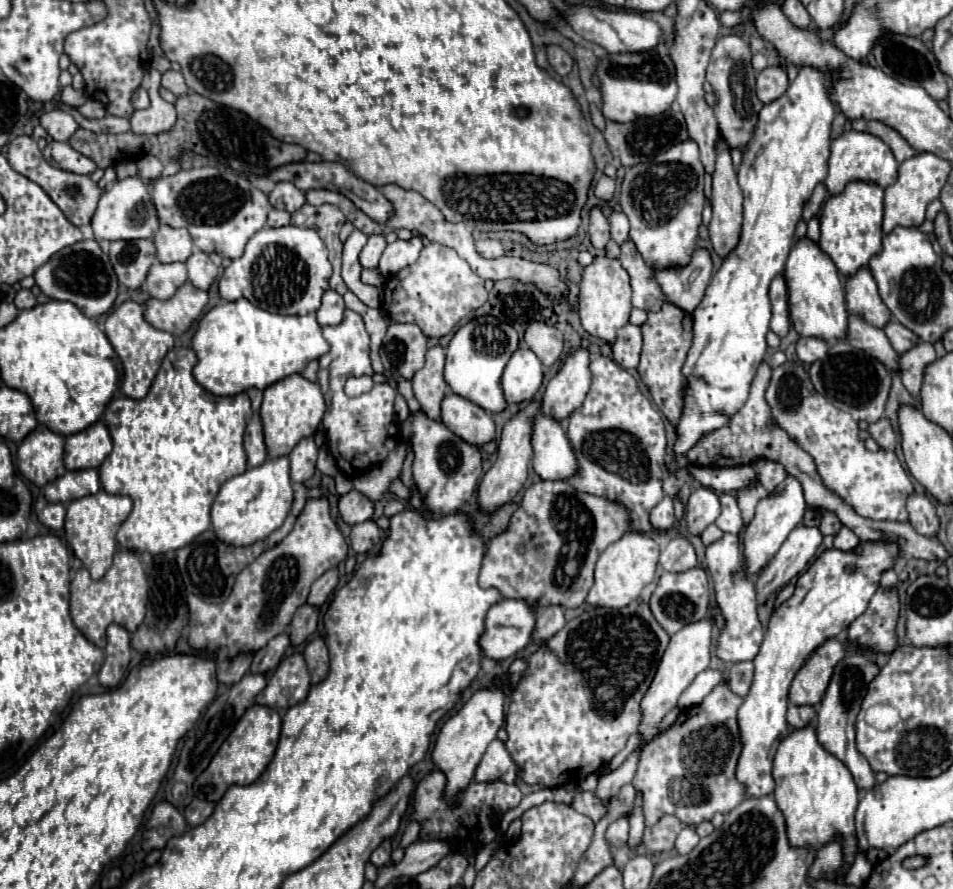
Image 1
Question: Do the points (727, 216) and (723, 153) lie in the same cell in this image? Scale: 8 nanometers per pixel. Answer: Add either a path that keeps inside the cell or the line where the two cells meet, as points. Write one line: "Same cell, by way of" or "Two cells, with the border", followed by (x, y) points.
Same cell, by way of (717, 185)

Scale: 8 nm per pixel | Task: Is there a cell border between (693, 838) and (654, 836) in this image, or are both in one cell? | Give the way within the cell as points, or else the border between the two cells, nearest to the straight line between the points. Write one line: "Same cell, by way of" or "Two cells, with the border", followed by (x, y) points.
Two cells, with the border (675, 853), (675, 843), (684, 825)

